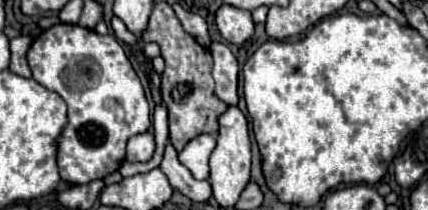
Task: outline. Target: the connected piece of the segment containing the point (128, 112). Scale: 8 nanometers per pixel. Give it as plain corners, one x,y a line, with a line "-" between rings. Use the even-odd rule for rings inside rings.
55,24
43,30
31,44
27,54
33,78
47,90
57,92
67,102
69,124
59,136
59,172
67,184
89,184
119,170
125,160
125,144
131,136
147,132
151,126
151,108
143,84
125,52
125,46
111,34
97,34
95,30
77,24
-
87,56
101,66
99,86
83,92
71,92
61,82
61,70
69,58

